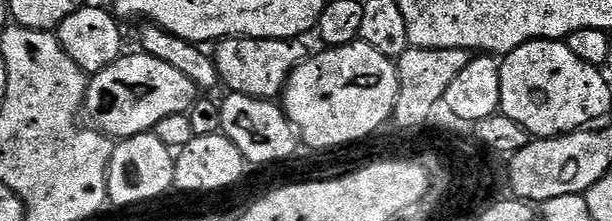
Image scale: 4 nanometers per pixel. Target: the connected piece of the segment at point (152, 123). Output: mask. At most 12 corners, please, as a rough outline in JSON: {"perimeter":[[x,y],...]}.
{"perimeter":[[145,52],[94,74],[86,108],[112,139],[150,133],[197,100]]}

